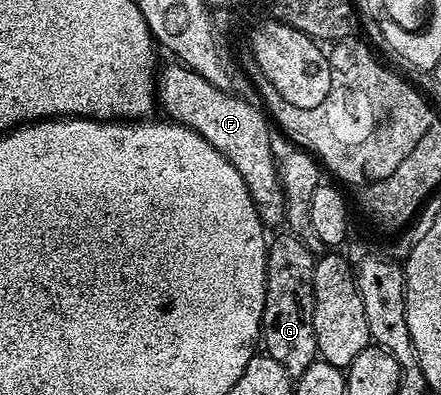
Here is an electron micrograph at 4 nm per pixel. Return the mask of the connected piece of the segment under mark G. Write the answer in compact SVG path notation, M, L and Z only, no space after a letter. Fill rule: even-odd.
M282 233L270 240L267 248L267 292L265 293L265 305L263 306L263 326L261 328L261 343L266 354L273 357L283 366L293 377L305 373L309 365L317 359L317 341L313 333L313 273L315 272L316 252L311 252L312 248L298 239L296 235Z

